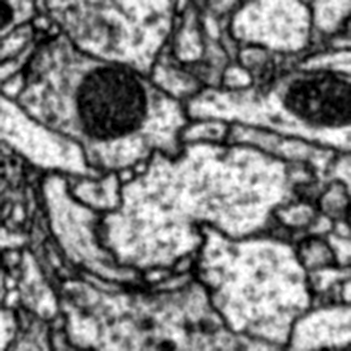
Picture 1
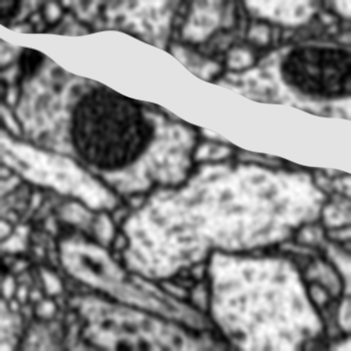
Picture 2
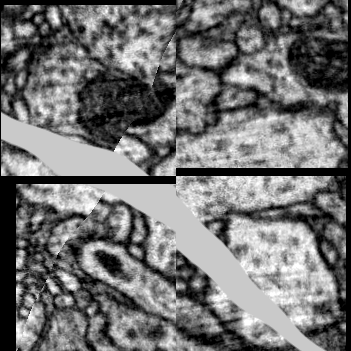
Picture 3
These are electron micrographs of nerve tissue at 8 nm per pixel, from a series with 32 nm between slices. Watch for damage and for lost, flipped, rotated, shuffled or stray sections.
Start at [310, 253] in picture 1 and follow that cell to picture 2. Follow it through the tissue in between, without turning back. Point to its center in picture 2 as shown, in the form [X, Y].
[326, 275]

